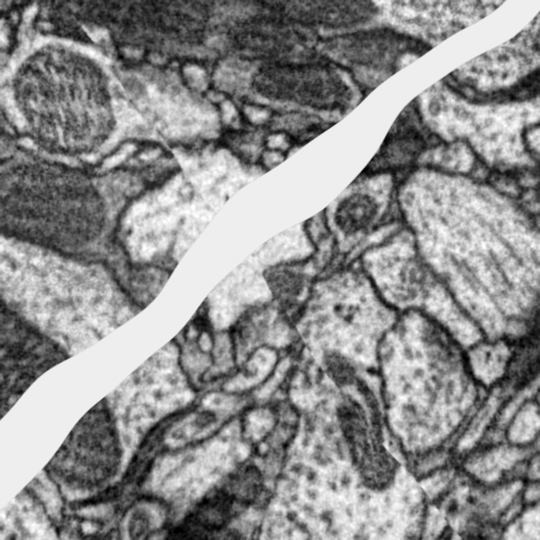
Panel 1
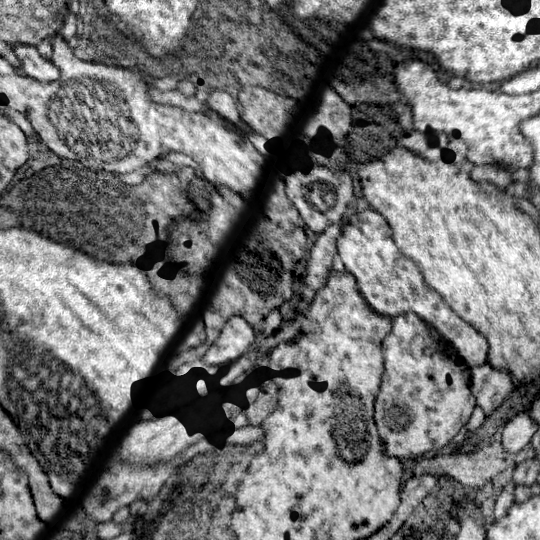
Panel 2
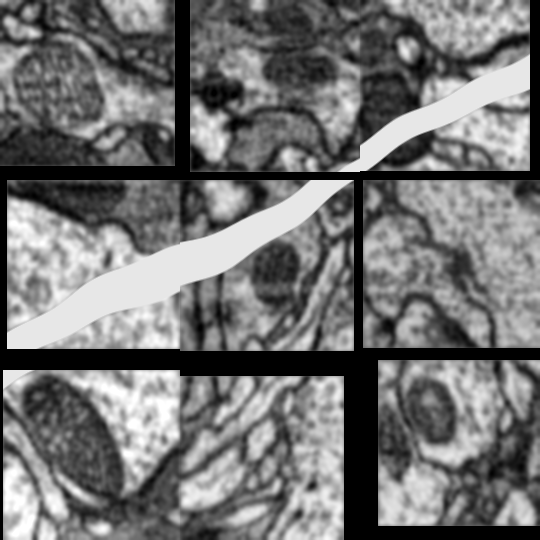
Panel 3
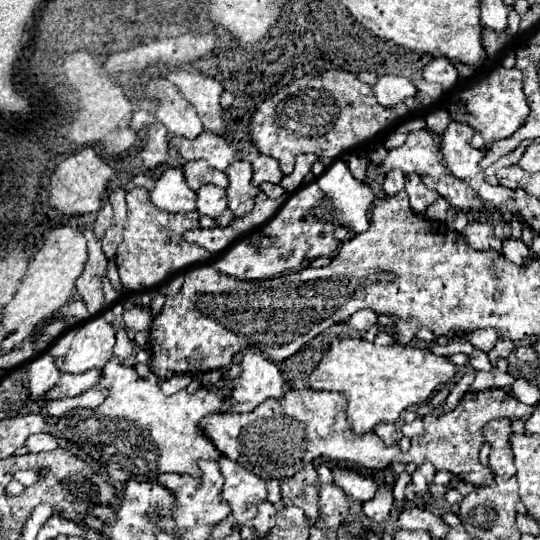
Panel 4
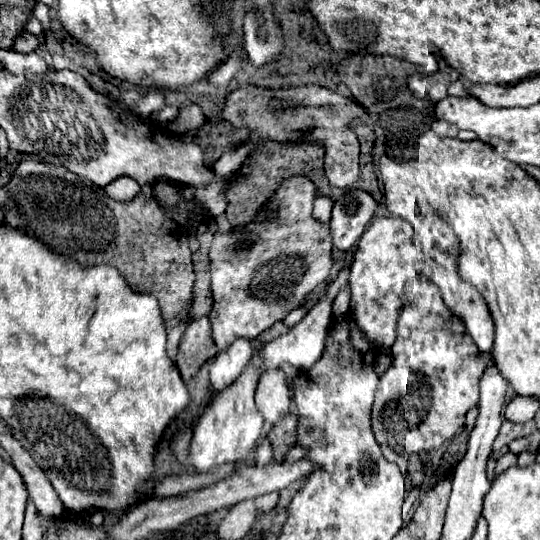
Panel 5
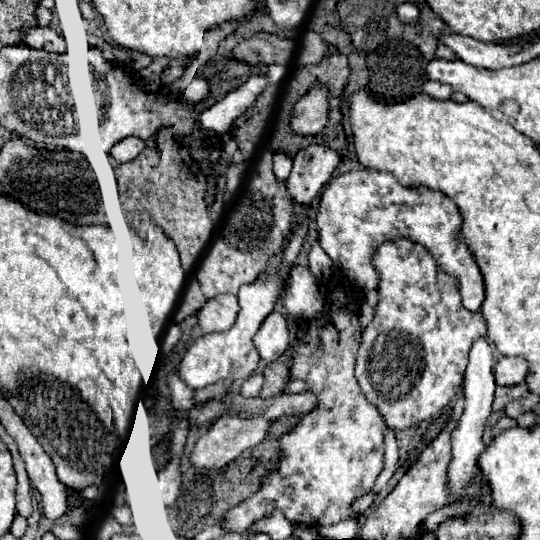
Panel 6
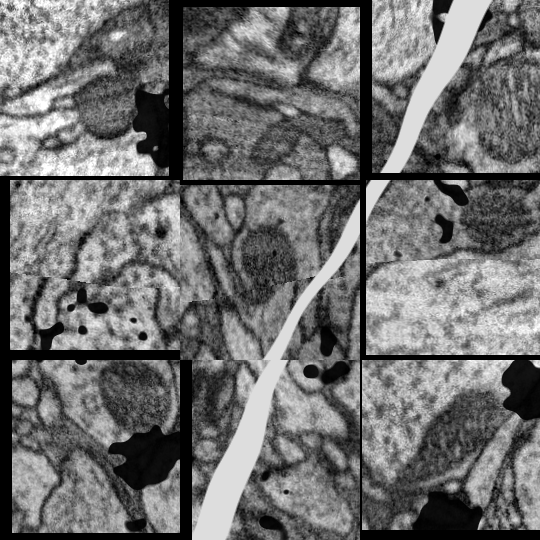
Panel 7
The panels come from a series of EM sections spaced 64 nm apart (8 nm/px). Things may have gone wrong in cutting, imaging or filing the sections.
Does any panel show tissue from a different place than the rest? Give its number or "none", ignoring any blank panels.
4

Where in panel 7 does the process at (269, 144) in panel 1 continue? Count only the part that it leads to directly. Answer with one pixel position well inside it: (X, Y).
(234, 207)

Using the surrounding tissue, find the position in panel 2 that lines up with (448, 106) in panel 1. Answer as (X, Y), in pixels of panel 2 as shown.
(433, 98)

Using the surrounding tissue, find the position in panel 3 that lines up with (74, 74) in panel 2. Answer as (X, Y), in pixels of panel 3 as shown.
(48, 37)

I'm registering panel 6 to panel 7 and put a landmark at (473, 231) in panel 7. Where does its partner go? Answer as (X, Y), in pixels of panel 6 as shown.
(91, 198)

